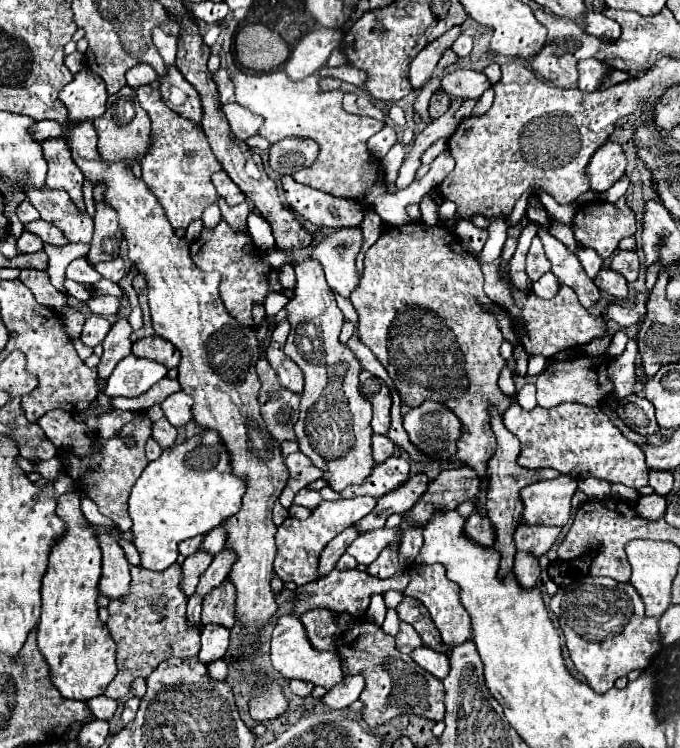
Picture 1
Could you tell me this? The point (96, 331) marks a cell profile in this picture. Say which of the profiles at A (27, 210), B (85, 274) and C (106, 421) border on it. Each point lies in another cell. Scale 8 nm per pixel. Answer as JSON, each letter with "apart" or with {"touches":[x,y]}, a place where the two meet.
{"A":"apart","B":"apart","C":"apart"}

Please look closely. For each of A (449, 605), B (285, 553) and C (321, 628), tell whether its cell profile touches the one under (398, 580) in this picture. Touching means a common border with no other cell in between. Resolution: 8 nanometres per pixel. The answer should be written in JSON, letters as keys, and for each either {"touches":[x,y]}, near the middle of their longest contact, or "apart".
{"A":{"touches":[409,580]},"B":{"touches":[308,582]},"C":{"touches":[319,607]}}

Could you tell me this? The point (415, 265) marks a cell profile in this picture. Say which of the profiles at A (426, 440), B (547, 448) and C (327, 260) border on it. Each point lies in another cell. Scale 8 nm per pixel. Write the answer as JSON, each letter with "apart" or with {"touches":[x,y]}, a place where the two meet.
{"A":{"touches":[450,411]},"B":{"touches":[508,407]},"C":{"touches":[356,287]}}

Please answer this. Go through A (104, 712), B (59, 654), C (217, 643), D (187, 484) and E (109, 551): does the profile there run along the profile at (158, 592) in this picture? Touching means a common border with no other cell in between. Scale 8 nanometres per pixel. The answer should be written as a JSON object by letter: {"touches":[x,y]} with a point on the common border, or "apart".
{"A":{"touches":[109,698]},"B":{"touches":[115,656]},"C":{"touches":[199,641]},"D":{"touches":[155,570]},"E":{"touches":[129,587]}}

